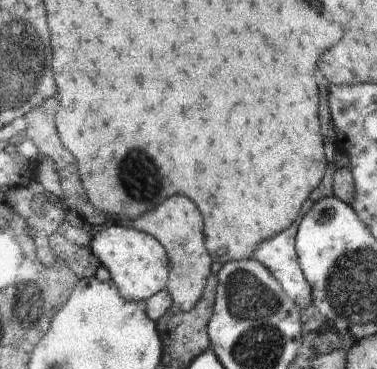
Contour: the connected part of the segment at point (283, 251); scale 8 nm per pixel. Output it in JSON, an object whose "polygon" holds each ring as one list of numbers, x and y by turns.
{"polygon":[[309,196,301,210,299,210,297,219,286,230,283,230,280,234,277,234,277,236,272,237,270,240,265,241,265,244,263,244,263,246,260,245,253,254,253,258,257,259,259,263,262,263,263,266,271,272,271,275,278,280,285,295,297,303,298,307,302,307,304,310,313,304,313,292,309,282,307,282,303,275,301,264,298,262,297,233,302,219,307,215,307,212,312,210,312,207,315,204,315,200]]}

